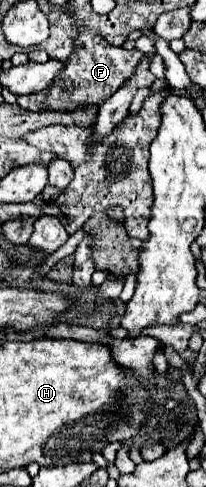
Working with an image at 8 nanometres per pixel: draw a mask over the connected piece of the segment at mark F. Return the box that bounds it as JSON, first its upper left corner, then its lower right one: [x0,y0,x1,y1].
[17,32,143,110]

